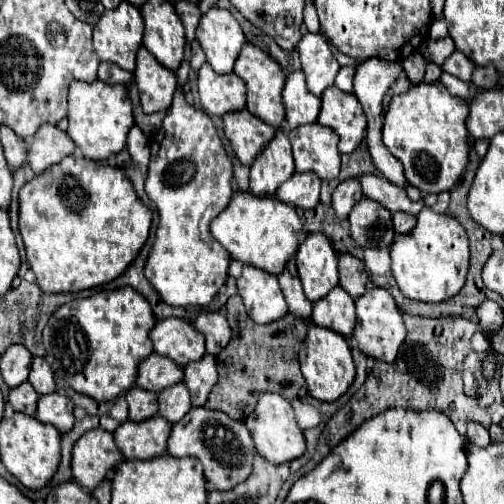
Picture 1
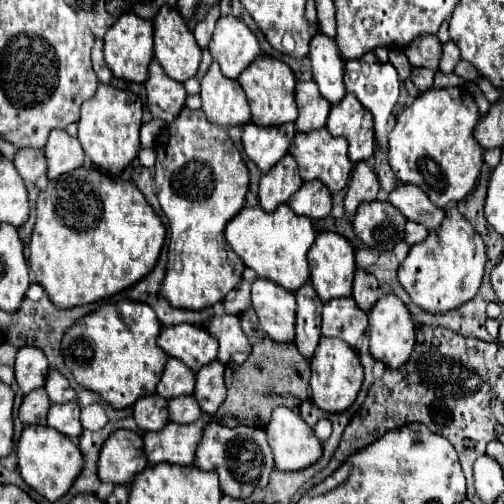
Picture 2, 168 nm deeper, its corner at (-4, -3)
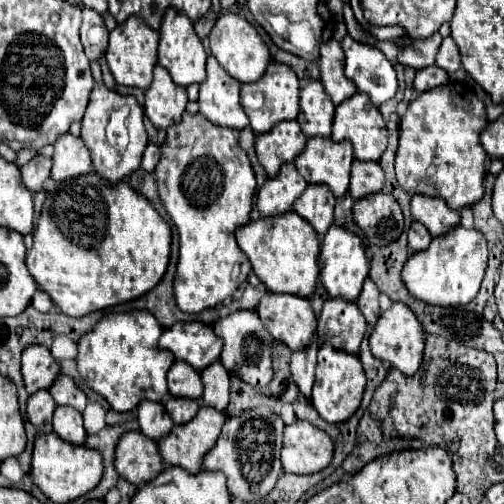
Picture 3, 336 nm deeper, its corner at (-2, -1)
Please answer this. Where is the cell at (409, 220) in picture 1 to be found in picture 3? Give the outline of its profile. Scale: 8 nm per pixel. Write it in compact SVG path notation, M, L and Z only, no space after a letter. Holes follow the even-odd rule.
M414 221L408 231L408 247L412 251L424 251L424 249L428 249L430 241L432 241L432 235L428 233L428 229L422 223Z

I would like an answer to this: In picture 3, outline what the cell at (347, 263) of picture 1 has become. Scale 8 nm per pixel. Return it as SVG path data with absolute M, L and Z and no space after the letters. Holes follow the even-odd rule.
M366 279L364 289L362 289L362 293L360 293L360 297L358 297L356 305L360 307L362 315L366 317L366 321L368 321L370 325L374 325L374 323L378 321L378 317L380 317L378 295L380 295L380 291L378 291L378 289L376 289L376 285L372 283L372 279Z

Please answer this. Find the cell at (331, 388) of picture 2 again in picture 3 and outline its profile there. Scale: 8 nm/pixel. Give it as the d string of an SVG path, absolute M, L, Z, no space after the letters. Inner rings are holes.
M320 345L316 381L314 381L314 389L312 389L312 405L324 421L328 421L328 423L348 421L360 407L360 401L364 395L364 385L366 385L366 375L360 365L360 359L356 355L344 353L342 349L332 349L332 345Z

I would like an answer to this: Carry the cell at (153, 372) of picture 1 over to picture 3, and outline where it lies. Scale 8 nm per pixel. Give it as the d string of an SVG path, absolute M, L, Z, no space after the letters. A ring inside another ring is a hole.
M174 361L174 365L168 371L168 389L172 397L200 399L204 385L200 373L192 369L192 365L188 365L186 361Z

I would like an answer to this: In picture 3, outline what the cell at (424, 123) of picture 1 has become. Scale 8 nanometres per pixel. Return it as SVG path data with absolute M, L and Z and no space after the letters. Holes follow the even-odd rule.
M448 83L432 91L420 93L410 105L400 123L400 145L396 153L396 177L408 193L420 193L428 197L442 197L452 209L472 207L484 195L486 153L480 145L480 133L488 125L486 103L468 87L460 83Z

